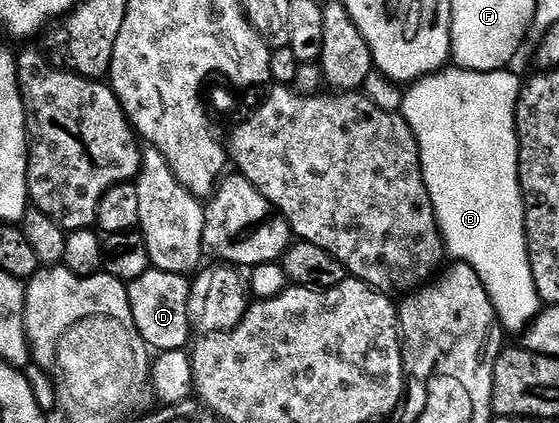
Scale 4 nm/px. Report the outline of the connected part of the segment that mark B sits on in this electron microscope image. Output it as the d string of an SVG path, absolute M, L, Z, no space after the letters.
M445 66L438 72L432 72L418 80L412 81L404 89L399 109L405 121L411 126L411 130L417 139L419 154L421 155L421 173L425 179L425 185L429 191L429 197L433 203L433 209L437 215L437 227L441 230L441 239L445 245L445 251L454 261L462 264L470 264L479 274L487 294L497 311L497 319L500 327L510 328L513 332L524 333L530 322L535 320L542 311L543 301L535 286L535 278L531 274L531 262L529 261L529 243L525 237L525 200L521 197L521 183L519 182L519 166L517 165L517 99L521 97L523 87L522 77L517 77L513 70L500 72L472 72L466 68Z

